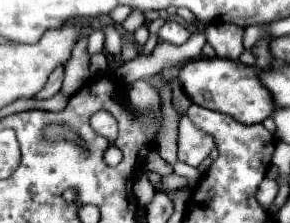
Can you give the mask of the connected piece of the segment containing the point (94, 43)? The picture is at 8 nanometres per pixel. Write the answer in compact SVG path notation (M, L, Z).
M95 29L91 35L89 35L89 53L99 53L103 49L103 41L105 41L105 35L101 29Z

